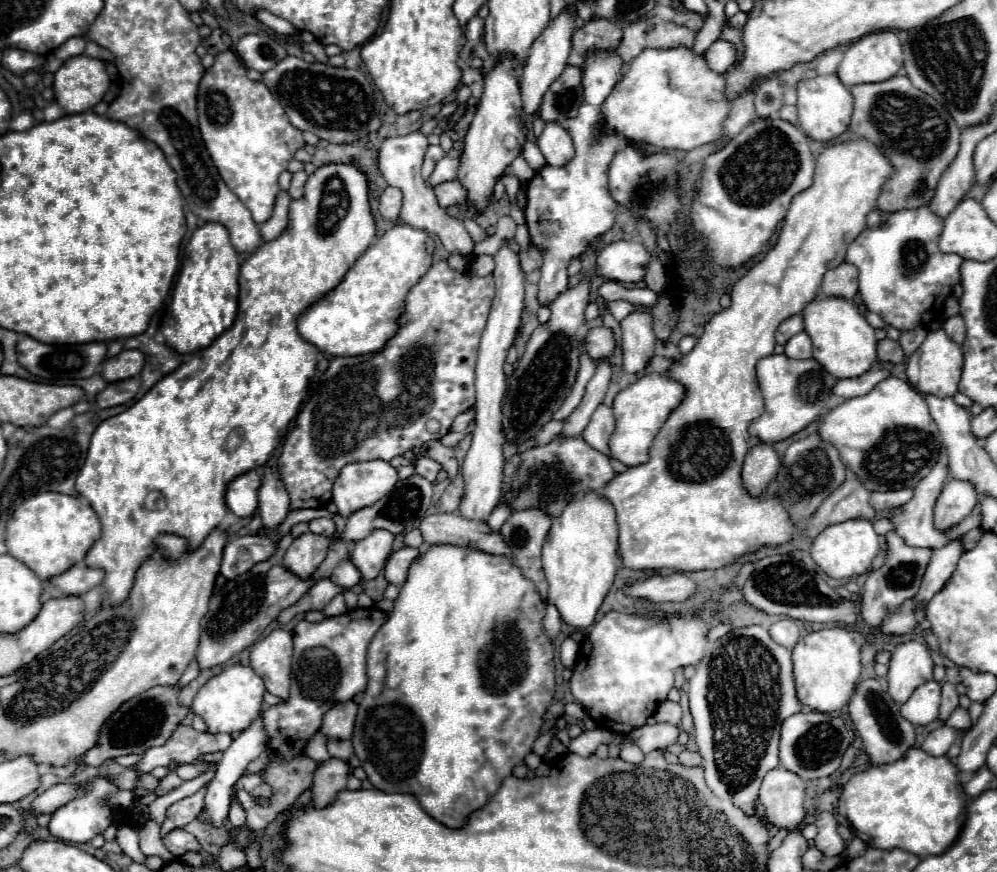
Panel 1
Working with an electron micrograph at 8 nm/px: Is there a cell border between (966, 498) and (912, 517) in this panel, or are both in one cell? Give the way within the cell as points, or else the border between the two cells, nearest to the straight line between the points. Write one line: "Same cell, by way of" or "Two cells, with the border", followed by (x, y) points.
Two cells, with the border (949, 530), (942, 531), (935, 526), (934, 505), (937, 503), (937, 498), (941, 495), (942, 489), (944, 488), (946, 481), (950, 477)

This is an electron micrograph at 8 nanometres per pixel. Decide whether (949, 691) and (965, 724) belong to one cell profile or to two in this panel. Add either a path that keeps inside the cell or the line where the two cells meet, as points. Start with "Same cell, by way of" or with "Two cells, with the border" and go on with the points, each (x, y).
Two cells, with the border (944, 724), (949, 719), (949, 716), (958, 707), (960, 707)

